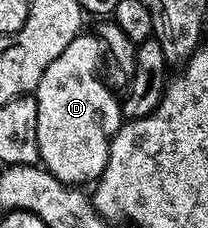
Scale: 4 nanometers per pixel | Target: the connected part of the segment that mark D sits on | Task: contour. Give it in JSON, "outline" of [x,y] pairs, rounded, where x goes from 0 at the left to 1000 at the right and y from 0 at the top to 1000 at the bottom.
{"outline":[[[394,140],[303,211],[303,232],[245,281],[226,281],[226,316],[207,316],[207,351],[188,351],[168,425],[178,434],[178,592],[188,596],[192,724],[240,746],[288,798],[337,807],[462,803],[505,750],[524,697],[524,632],[563,566],[591,548],[591,465],[553,417],[524,399],[514,364],[486,346],[486,250],[514,224],[462,145]]]}

